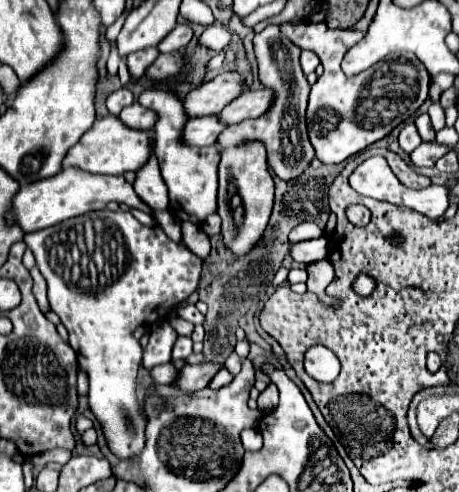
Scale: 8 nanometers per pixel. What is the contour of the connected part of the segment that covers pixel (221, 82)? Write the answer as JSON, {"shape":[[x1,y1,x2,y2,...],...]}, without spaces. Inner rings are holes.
{"shape":[[236,70,222,72,214,80,208,80,200,88,194,88,186,96,184,108,188,110,190,118,200,114,220,114,226,104,242,94,242,88,244,80]]}

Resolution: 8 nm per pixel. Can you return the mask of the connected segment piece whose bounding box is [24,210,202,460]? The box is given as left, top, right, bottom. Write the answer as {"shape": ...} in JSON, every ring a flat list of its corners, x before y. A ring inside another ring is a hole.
{"shape":[[102,210,102,212,92,212,92,214,86,214,86,216,72,218,72,220,64,220,56,226,24,234,24,242,34,252,38,268,48,282,50,308,60,316,60,322,68,330,68,342,78,356,78,366,80,366,80,370,84,370,88,374,90,410,96,416,96,420,100,422,100,428,102,428,102,434,106,438,106,444,108,444,110,452,116,454,120,460,128,460,128,458,138,456,142,452,144,444,146,444,146,436,144,436,146,416,144,416,144,410,140,408,138,396,136,396,136,386,138,386,136,384,136,374,138,374,140,360,142,360,142,348,140,348,138,340,134,338,134,330,142,324,154,324,162,318,166,320,170,316,170,306,176,306,176,304,188,300,188,296,196,290,196,286,200,282,202,260,198,256,194,256,190,250,186,250,184,246,172,242,158,226,154,226,154,228,144,226,130,212,120,212,120,210,118,212],[90,218,92,220,94,218,104,220,106,234,108,232,110,234,120,234,120,242,122,242,122,248,118,248,120,252,110,252,110,256,116,256,114,262,122,264,122,274,118,276,120,286,110,284,110,286,106,286,104,290,98,290,98,292,82,290,82,288,70,284,70,272,72,272,72,266,74,266,72,252,70,252,72,238,78,238,78,232,86,228]]}

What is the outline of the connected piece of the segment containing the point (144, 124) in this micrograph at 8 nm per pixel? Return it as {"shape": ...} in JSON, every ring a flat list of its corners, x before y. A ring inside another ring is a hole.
{"shape":[[134,102,132,106,128,106,128,108,122,110,120,120,126,126,138,128,138,130,150,130,150,128,154,128,154,124,158,120,158,114,154,110,148,110,148,108,140,106,138,102]]}

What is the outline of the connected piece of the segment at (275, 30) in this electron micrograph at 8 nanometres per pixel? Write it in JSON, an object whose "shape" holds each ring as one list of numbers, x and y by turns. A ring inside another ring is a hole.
{"shape":[[266,26,260,34,256,34,254,52,258,58,260,82,276,90,276,106,272,106,272,110,268,110,264,118,244,120,240,124,230,126,230,130,224,130,224,134,220,134,218,144,222,148,230,148,250,142,262,142,268,154,268,166,274,170,274,174,280,180,290,182,298,178,316,156,306,132,306,104,308,104,310,84,298,62,300,48,292,46,292,42,288,42,288,38,280,34,278,26]]}

